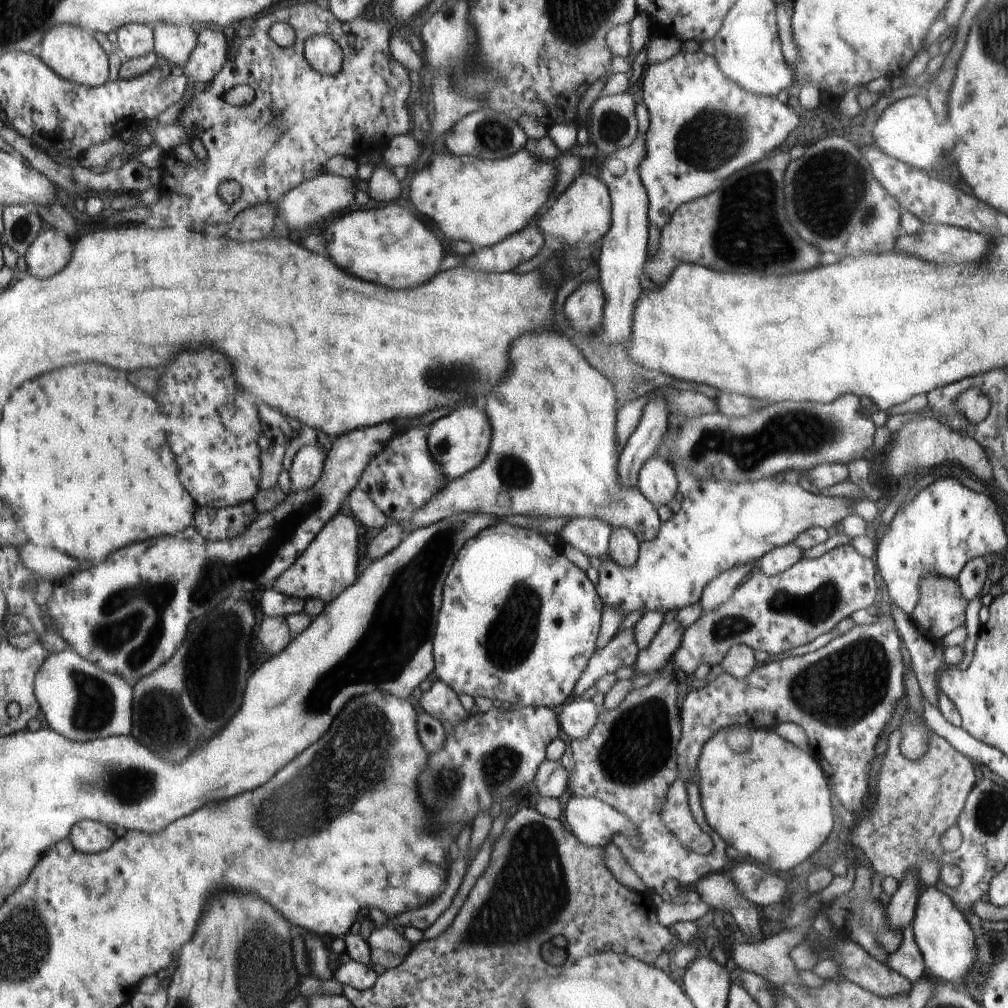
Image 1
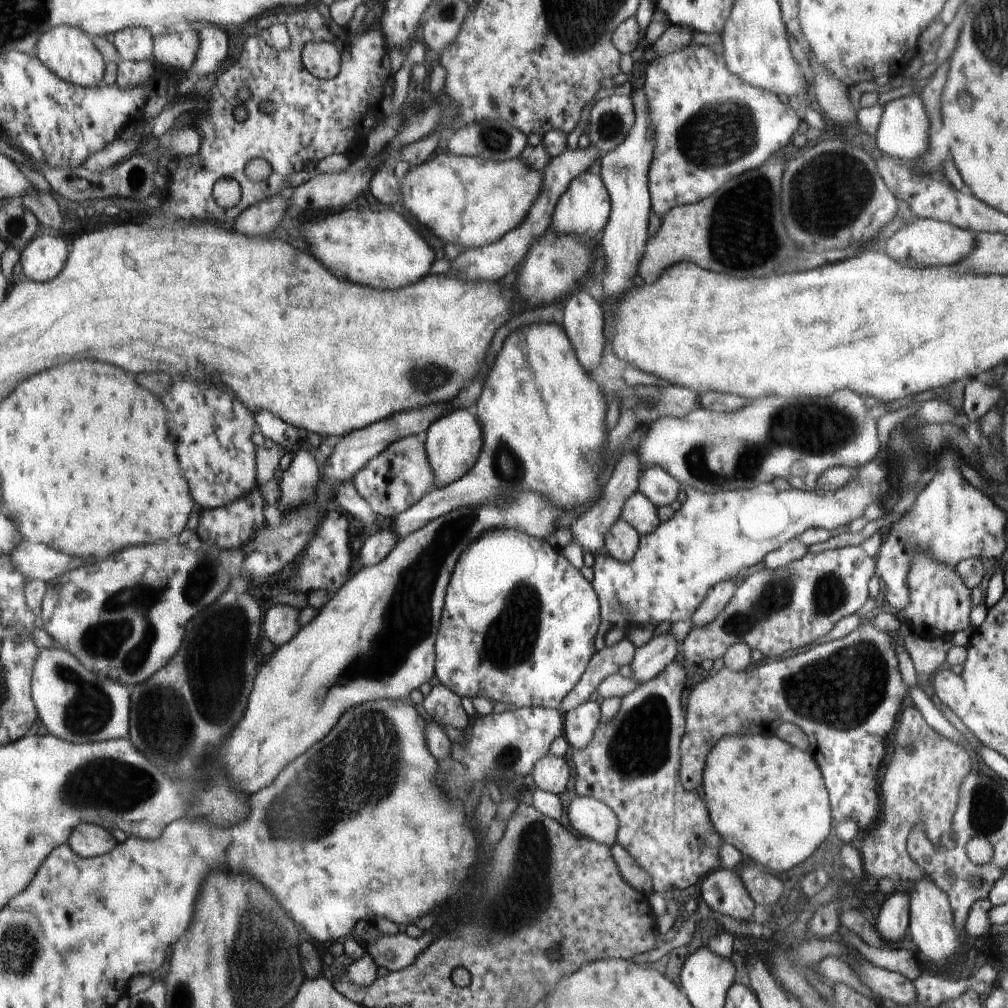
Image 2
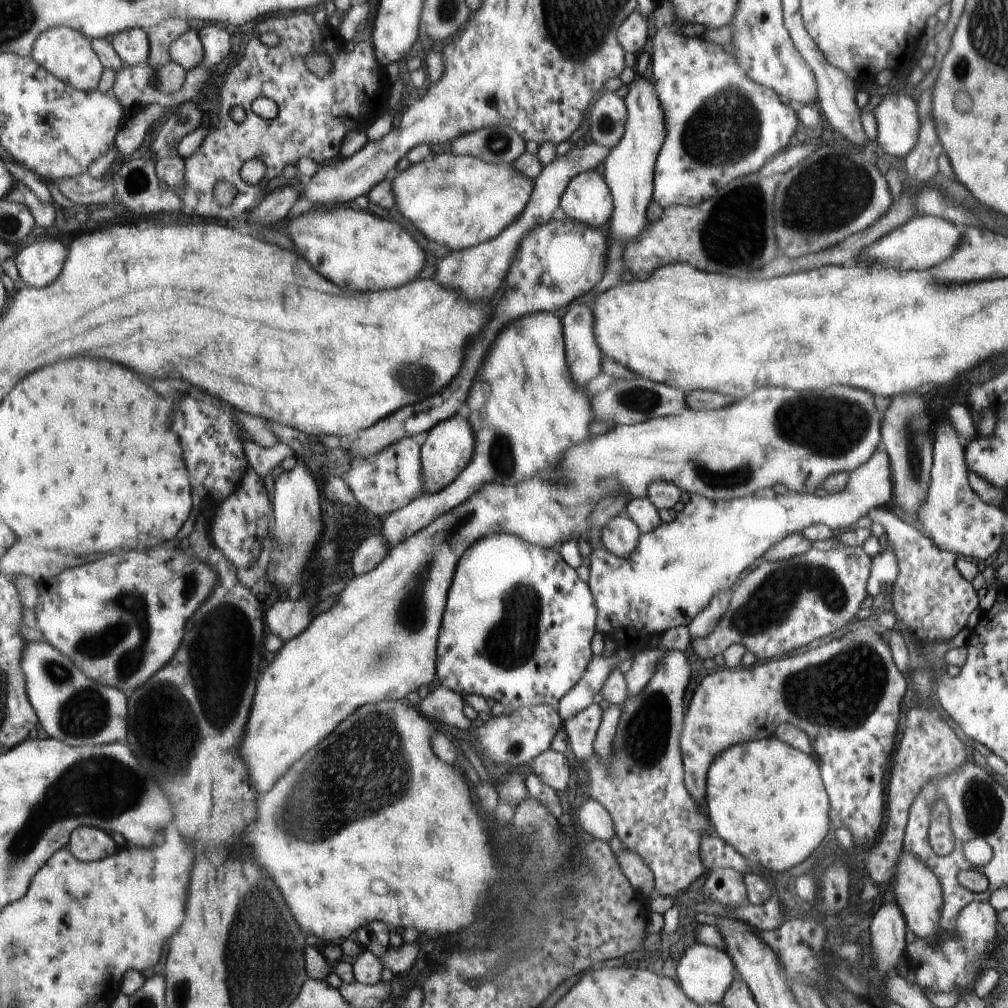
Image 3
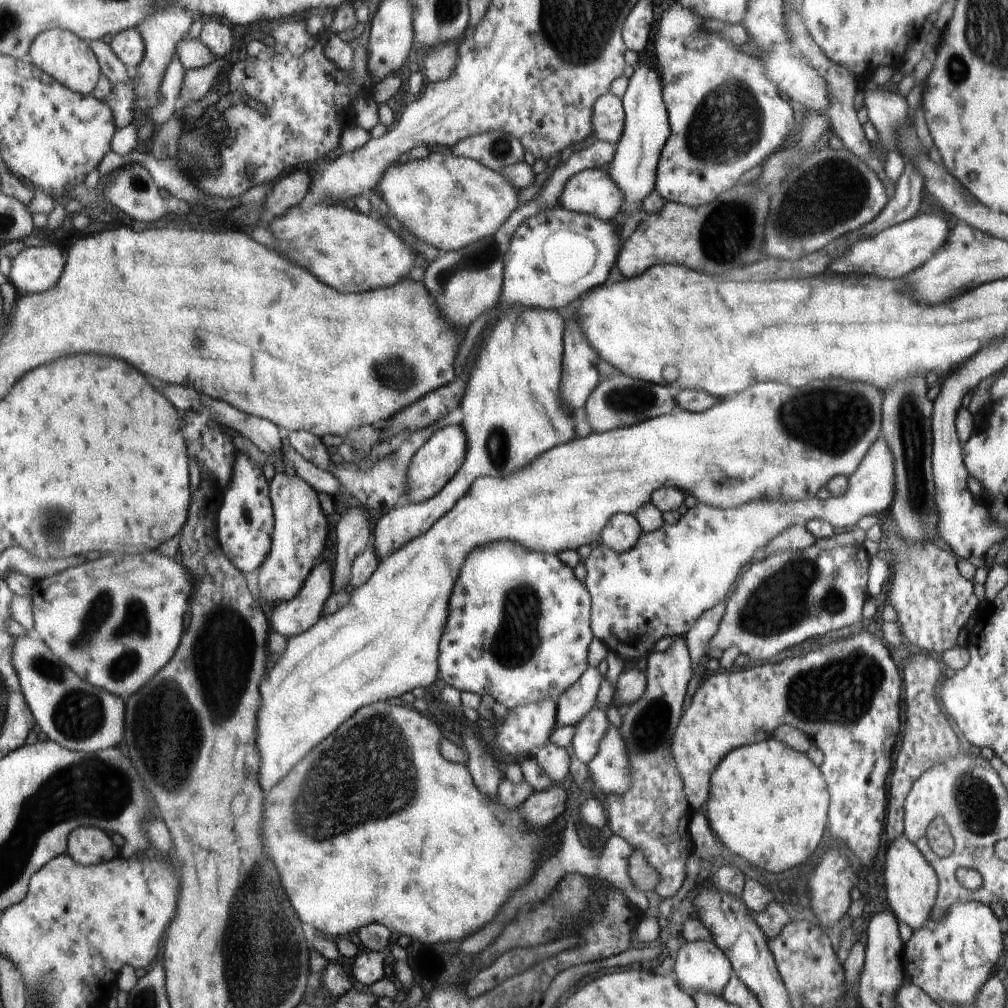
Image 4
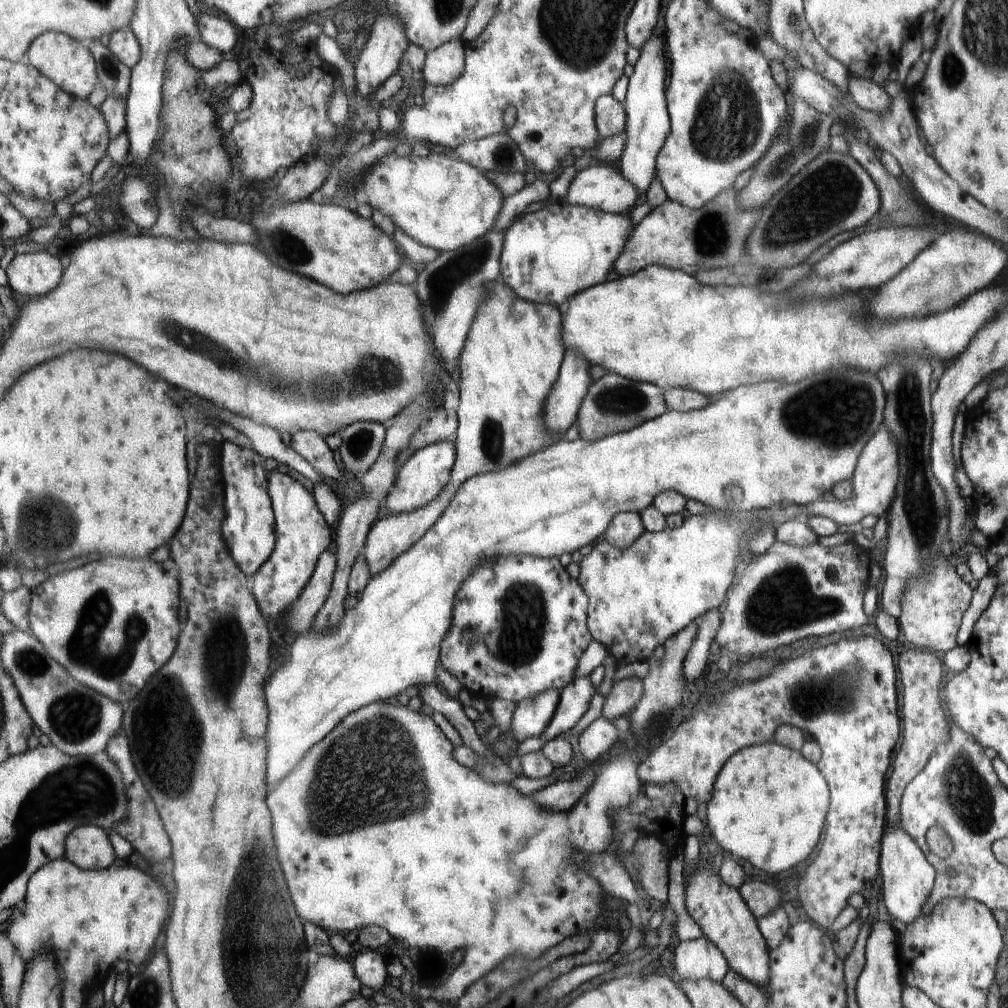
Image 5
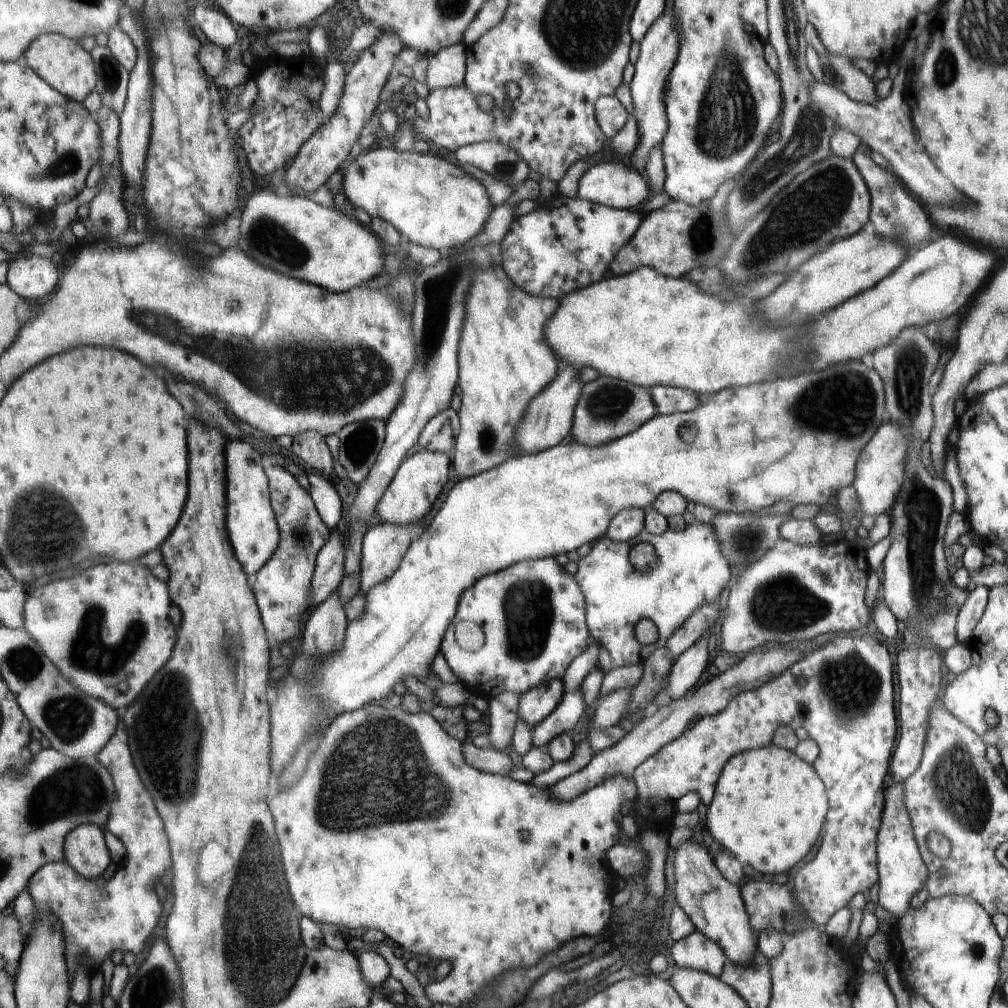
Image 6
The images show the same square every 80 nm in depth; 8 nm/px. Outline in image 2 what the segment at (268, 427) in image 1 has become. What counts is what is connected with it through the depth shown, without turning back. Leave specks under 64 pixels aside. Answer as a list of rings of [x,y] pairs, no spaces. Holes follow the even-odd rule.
[[[268,411],[255,413],[255,422],[265,438],[269,438],[273,444],[283,446],[286,451],[296,450],[301,444],[296,437],[296,431],[290,423],[281,421]]]

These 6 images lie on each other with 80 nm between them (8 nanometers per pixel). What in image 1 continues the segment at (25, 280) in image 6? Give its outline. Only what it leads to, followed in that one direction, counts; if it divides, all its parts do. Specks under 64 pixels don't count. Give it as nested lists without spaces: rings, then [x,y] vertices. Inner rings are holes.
[[[41,231],[24,256],[27,272],[41,279],[49,279],[58,275],[71,262],[70,254],[72,244],[68,242],[64,231]]]

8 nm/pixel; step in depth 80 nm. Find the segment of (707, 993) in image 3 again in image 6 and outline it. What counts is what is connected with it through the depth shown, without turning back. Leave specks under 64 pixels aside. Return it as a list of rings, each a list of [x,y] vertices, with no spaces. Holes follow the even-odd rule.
[[[699,930],[677,940],[671,951],[676,967],[698,969],[715,977],[720,976],[728,961],[720,945]]]

